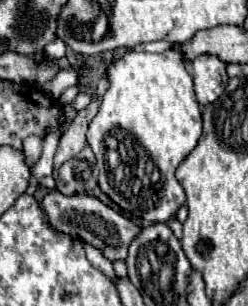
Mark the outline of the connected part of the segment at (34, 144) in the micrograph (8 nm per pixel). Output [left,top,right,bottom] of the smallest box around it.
[23,136,43,166]

